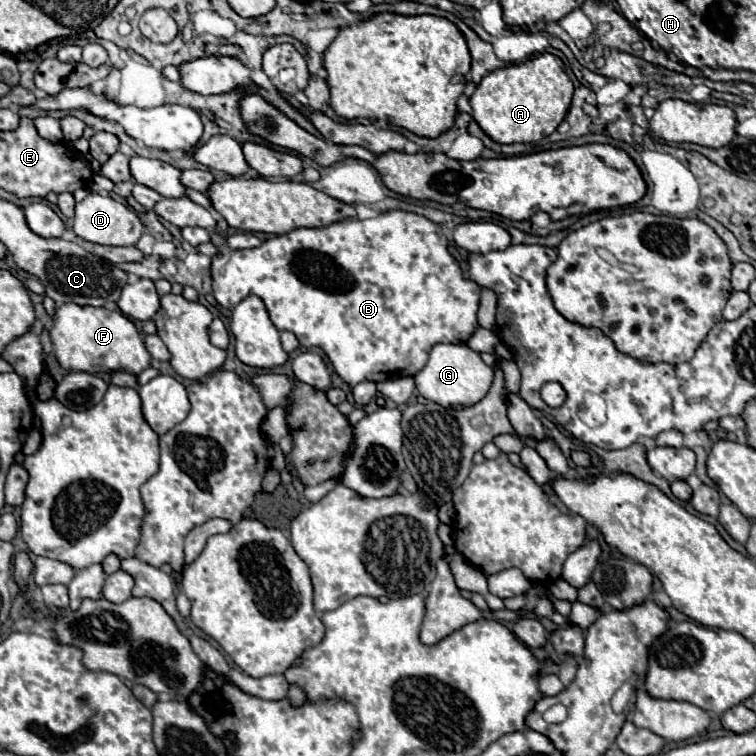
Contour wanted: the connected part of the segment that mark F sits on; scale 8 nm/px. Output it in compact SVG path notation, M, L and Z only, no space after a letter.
M65 303L55 307L55 315L51 319L53 325L49 327L49 337L55 347L55 357L63 369L85 373L129 371L139 375L151 365L151 355L147 353L137 327L121 311Z

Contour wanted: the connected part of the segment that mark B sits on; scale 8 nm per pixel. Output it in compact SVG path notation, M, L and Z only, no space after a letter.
M387 211L375 219L351 219L351 221L339 221L331 223L321 229L293 229L285 235L273 235L267 241L263 241L255 249L241 249L241 251L223 251L219 253L211 263L211 275L213 275L213 295L221 307L235 307L239 301L243 301L249 295L257 295L263 299L263 303L269 309L269 317L275 323L279 331L291 331L299 339L303 347L321 347L333 365L335 373L355 387L361 381L385 381L385 379L397 379L397 377L413 377L417 371L421 371L427 363L427 355L433 345L437 343L467 343L467 339L473 335L473 331L479 327L477 323L477 309L480 303L480 287L471 281L463 279L461 267L457 259L447 251L447 237L443 231L431 223L429 219L405 213L405 211Z

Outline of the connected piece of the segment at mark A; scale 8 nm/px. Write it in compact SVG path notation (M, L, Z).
M541 53L537 57L531 57L517 65L507 65L501 69L491 71L481 79L475 93L469 97L469 105L473 109L473 119L483 129L485 135L489 135L497 143L537 143L543 137L551 135L557 125L565 119L569 105L573 97L573 83L565 73L565 65L559 57L551 53Z

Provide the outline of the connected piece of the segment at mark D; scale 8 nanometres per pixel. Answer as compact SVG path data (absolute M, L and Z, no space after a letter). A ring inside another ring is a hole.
M89 193L81 203L75 205L73 217L73 231L83 237L85 241L99 243L99 245L135 245L143 235L145 227L137 213L111 197L103 197L99 193Z

